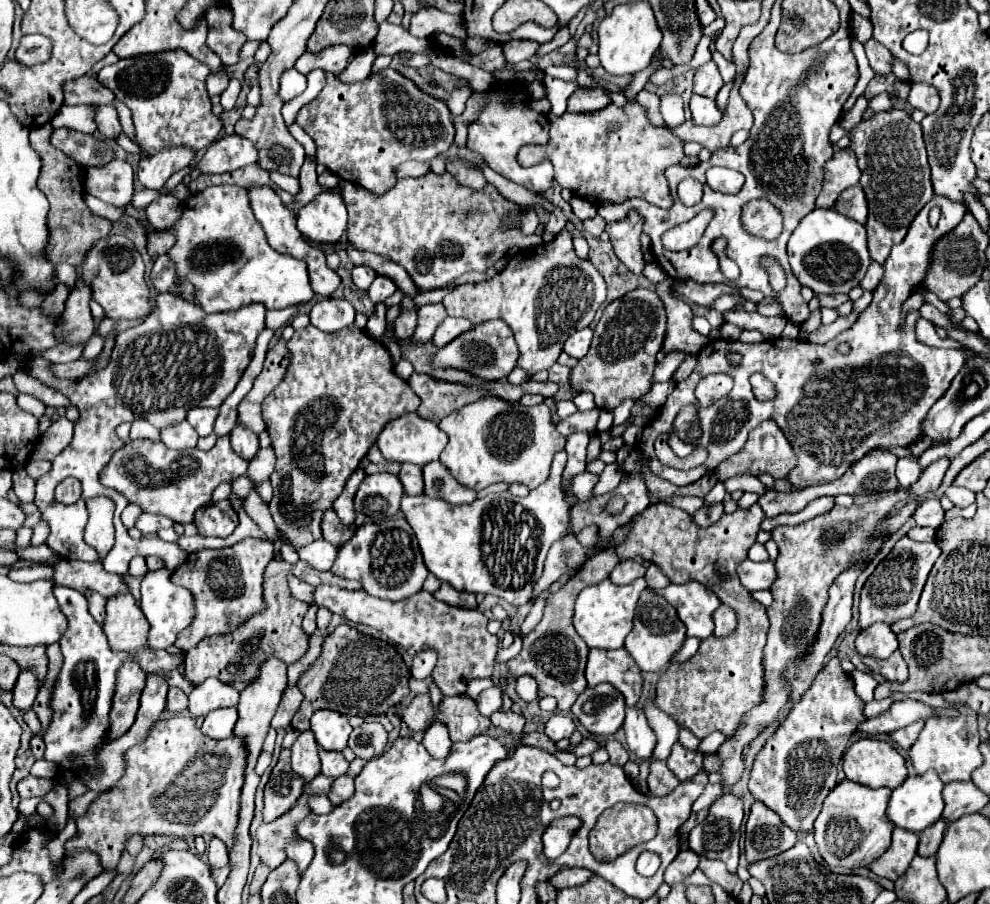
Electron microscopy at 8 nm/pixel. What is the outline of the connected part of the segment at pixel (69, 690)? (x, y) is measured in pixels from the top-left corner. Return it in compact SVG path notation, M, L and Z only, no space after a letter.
M56 586L54 596L68 616L68 632L60 640L64 654L64 666L58 674L52 691L50 708L52 720L42 734L46 744L44 758L58 764L58 780L66 782L68 798L78 798L88 792L88 786L82 778L98 776L98 752L108 742L108 716L112 710L112 696L116 690L116 672L122 662L134 662L132 652L112 652L102 626L92 618L84 594Z

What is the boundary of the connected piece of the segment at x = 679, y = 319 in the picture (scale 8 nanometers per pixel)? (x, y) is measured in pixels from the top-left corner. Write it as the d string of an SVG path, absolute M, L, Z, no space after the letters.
M666 278L664 282L656 284L658 294L662 296L668 312L668 332L664 340L664 352L673 350L684 351L687 354L697 354L706 346L708 338L692 330L692 310L686 302L676 300L670 296L672 290L672 278Z

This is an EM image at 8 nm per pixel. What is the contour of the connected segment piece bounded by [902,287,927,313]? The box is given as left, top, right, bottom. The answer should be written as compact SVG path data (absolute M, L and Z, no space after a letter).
M919 287L919 291L914 291L911 296L904 302L902 311L907 313L910 310L918 310L924 303L923 292L927 291L925 287Z

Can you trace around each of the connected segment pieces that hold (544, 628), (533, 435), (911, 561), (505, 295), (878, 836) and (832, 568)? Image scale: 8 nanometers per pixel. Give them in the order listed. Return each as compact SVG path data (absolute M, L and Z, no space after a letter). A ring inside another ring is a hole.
M604 550L596 554L596 558L590 558L580 570L572 582L568 582L562 590L550 596L546 608L544 608L544 618L538 622L538 626L528 632L522 638L522 650L518 656L508 660L508 668L514 676L528 674L538 682L538 698L544 696L554 696L558 700L558 710L568 712L570 706L576 702L576 698L582 694L586 688L586 678L584 678L584 668L586 668L586 658L588 658L588 646L586 642L578 636L578 632L572 626L572 616L574 616L574 602L580 594L582 588L592 586L596 582L602 582L608 578L608 574L614 570L618 564L618 556L612 550Z
M482 398L452 412L438 426L448 434L448 444L440 454L440 460L462 486L476 492L494 482L520 482L528 488L540 486L550 474L554 454L566 444L566 438L558 434L546 404L526 408L518 402L504 402L502 398ZM494 420L496 438L492 438Z
M902 536L892 548L892 552L876 566L876 570L872 572L872 576L866 580L862 588L860 628L868 628L874 622L894 624L896 620L912 616L916 612L928 572L932 570L938 556L940 556L940 548L936 542L918 544L912 542L908 536Z
M562 228L556 236L554 242L550 244L542 244L542 246L534 246L534 248L526 248L524 256L522 252L518 252L516 256L510 258L508 266L498 272L494 278L478 282L478 284L462 284L456 286L454 292L450 292L444 298L444 306L448 316L458 316L458 318L468 318L474 324L482 324L494 318L504 320L514 336L516 336L516 344L520 348L520 358L518 358L518 366L528 370L528 374L532 376L534 372L540 370L548 370L552 364L556 364L564 340L574 334L576 330L582 330L586 326L590 326L590 322L596 316L596 310L606 302L606 282L600 276L600 272L594 268L592 262L588 260L580 260L574 252L572 246L572 232Z
M842 780L824 800L824 806L814 822L814 840L818 852L830 866L860 868L870 866L890 846L894 824L886 816L886 804L892 790L866 788L862 784Z
M900 488L896 492L884 494L876 502L868 504L854 504L850 508L834 506L830 512L816 516L812 520L806 520L798 526L780 526L772 530L772 538L778 544L778 558L776 558L776 582L772 584L770 592L774 596L774 602L766 608L770 618L770 634L764 648L764 670L766 670L766 692L764 702L756 706L756 710L750 710L744 716L744 728L728 738L716 754L722 760L720 774L724 778L726 786L734 786L744 772L742 762L742 748L748 746L758 734L762 726L772 724L778 710L788 702L788 682L784 678L784 670L788 670L788 662L800 660L804 654L808 654L808 646L816 642L816 630L820 628L820 614L828 602L828 588L838 578L840 572L844 572L852 562L862 560L864 556L870 556L876 546L870 542L872 530L884 520L886 512L896 504L908 498L908 490Z

